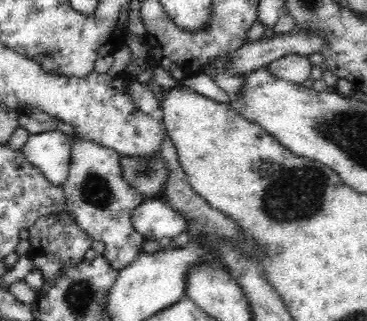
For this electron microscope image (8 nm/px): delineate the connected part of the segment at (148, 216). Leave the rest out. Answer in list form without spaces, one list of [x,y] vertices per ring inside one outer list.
[[[151,199],[133,209],[133,227],[147,240],[175,237],[186,229],[186,221],[160,199]]]

